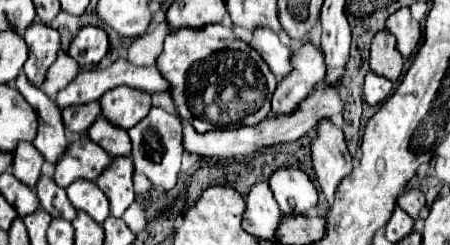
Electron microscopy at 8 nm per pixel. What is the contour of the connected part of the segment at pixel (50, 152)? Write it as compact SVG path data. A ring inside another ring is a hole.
M24 72L18 74L16 88L38 116L40 126L32 144L36 146L36 150L40 150L46 162L56 164L68 148L64 136L64 124L60 118L60 108L42 90L36 90L36 86L32 86L28 78L24 78Z

